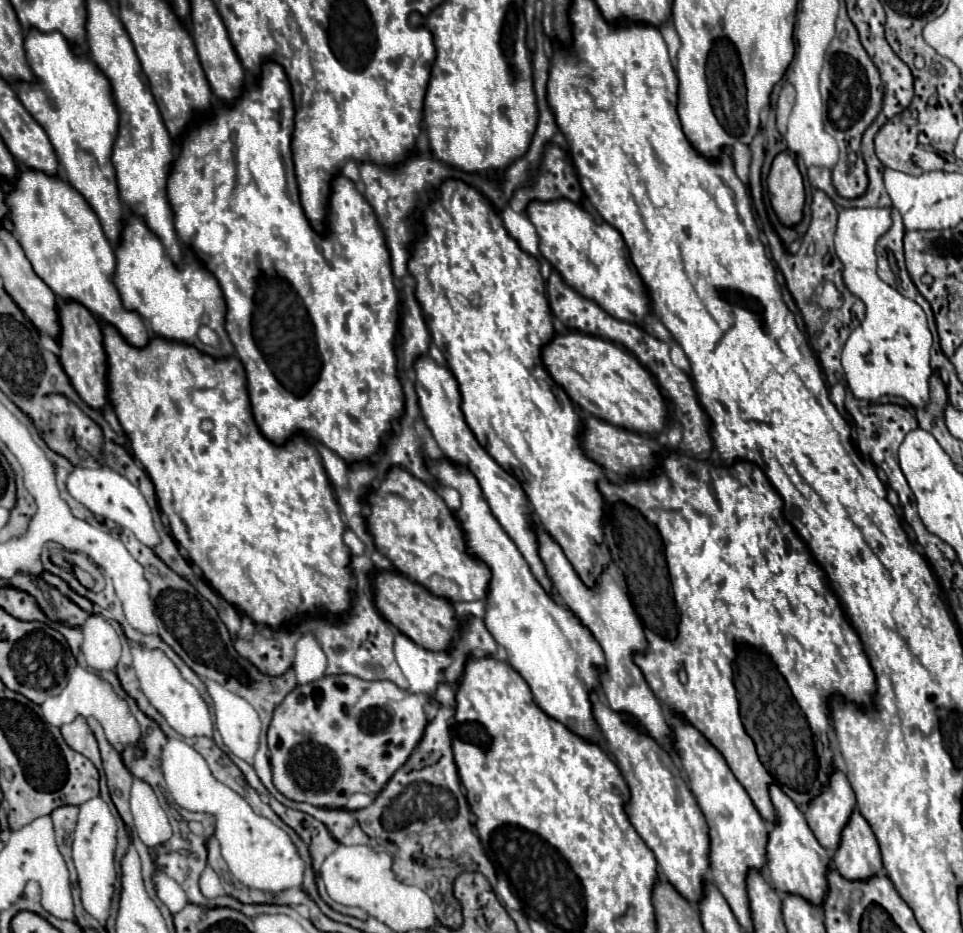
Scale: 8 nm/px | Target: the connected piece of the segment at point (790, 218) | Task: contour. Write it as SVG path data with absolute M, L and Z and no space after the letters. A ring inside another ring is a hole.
M788 151L778 153L772 161L768 175L768 195L774 211L784 225L794 225L802 219L804 183Z

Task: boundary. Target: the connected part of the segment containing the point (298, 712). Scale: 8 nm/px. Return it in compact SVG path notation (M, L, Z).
M326 675L308 685L298 685L274 709L268 729L268 749L274 787L292 801L340 809L354 793L378 793L406 763L428 723L424 705L428 695L412 695L392 681L364 681L354 675Z

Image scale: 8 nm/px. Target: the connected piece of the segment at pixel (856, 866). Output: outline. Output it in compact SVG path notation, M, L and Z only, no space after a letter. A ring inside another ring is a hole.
M858 809L852 811L840 833L840 845L832 863L846 879L868 879L884 871L878 841Z

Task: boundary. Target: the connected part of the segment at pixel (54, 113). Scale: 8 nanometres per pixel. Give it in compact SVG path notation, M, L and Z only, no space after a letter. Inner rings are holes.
M28 29L24 33L24 51L34 79L30 83L16 81L18 99L44 127L66 181L84 195L96 211L106 237L114 243L122 205L112 165L112 145L118 133L118 107L112 97L110 81L84 47L70 43L60 31L42 33L38 29Z

